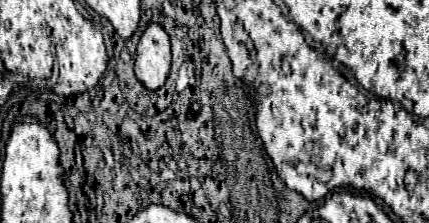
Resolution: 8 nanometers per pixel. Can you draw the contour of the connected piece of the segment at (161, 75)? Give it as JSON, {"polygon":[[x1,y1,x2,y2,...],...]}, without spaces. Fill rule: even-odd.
{"polygon":[[149,23,137,45,135,77,149,91,155,91,165,85,169,69,171,69,169,35,157,23]]}

